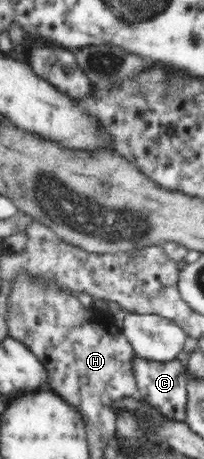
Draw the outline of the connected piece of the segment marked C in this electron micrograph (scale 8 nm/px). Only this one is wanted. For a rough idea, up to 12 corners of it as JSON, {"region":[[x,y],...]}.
{"region":[[133,355],[145,402],[186,420],[188,371],[179,359]]}

